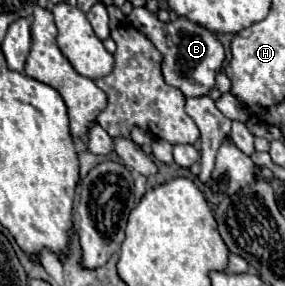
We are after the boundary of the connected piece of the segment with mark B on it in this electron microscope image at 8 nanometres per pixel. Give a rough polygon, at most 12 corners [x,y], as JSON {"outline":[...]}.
{"outline":[[172,17],[148,37],[162,75],[184,97],[206,97],[226,53],[214,33]]}

